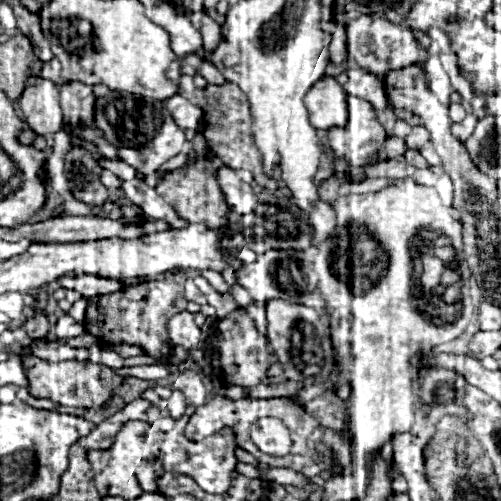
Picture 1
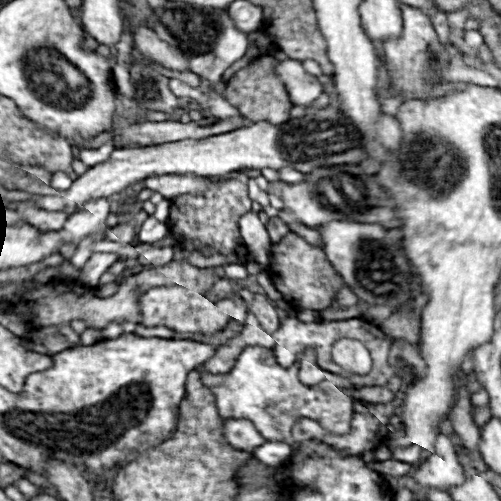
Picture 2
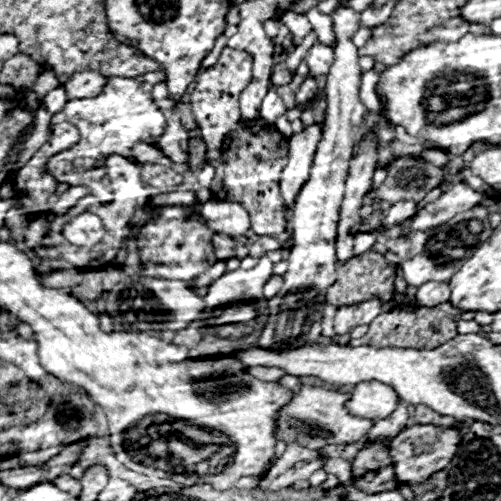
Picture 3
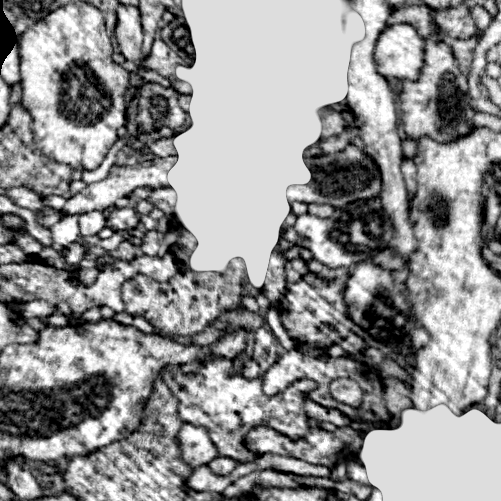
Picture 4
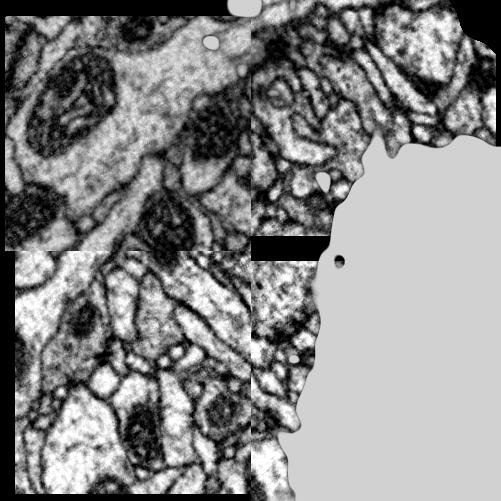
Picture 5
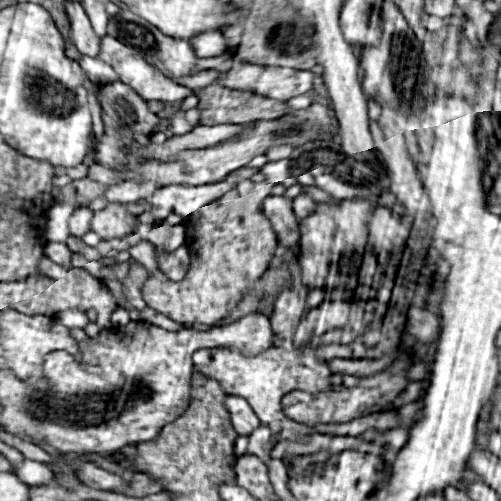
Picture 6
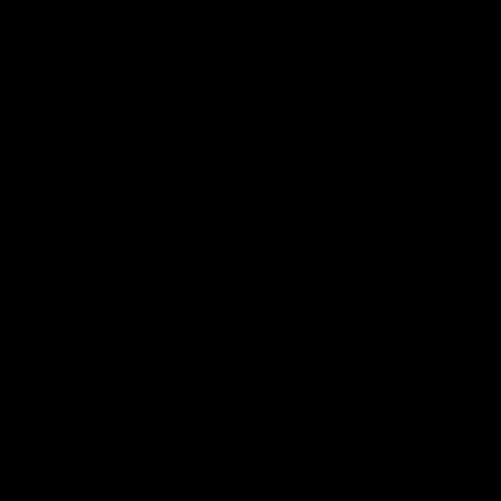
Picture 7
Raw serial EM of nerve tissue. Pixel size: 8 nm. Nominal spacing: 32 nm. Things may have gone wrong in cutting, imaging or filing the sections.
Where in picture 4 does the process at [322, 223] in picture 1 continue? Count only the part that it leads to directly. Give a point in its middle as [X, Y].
[409, 171]

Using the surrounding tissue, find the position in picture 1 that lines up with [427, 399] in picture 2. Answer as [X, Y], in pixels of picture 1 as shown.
[345, 486]

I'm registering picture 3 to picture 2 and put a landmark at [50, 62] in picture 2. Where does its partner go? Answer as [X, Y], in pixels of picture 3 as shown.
[473, 98]

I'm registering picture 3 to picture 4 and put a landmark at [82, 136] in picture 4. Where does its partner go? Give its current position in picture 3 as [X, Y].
[413, 86]

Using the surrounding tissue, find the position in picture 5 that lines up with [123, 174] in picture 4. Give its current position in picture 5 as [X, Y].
[268, 411]

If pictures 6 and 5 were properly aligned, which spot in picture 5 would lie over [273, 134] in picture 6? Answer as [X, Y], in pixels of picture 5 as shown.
[174, 267]

